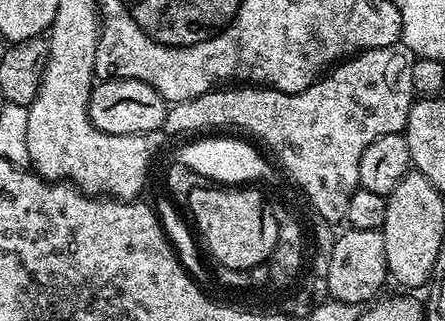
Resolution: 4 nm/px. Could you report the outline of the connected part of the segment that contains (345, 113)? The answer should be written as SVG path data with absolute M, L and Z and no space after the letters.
M400 43L364 49L336 64L330 72L320 76L319 80L300 93L282 93L266 87L216 87L200 97L174 102L168 108L162 132L199 135L204 131L226 130L223 129L226 125L244 129L245 132L260 137L275 152L284 171L299 184L300 191L311 200L312 207L323 216L324 222L342 222L345 207L349 207L349 199L359 188L361 155L365 155L365 147L373 143L373 139L381 139L381 135L393 135L406 130L409 107L417 99L413 87L413 63L416 59L414 51Z

